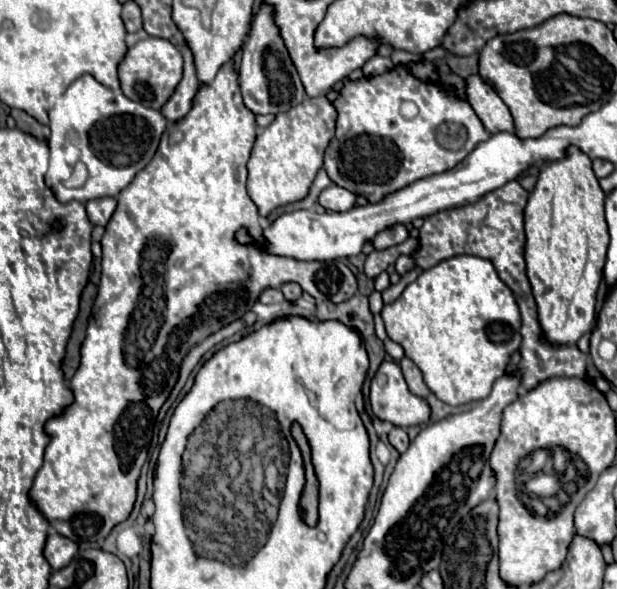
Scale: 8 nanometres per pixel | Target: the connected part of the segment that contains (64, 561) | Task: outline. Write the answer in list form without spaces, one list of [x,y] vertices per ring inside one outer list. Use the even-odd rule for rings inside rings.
[[[51,530],[43,554],[47,556],[47,562],[51,564],[51,568],[59,570],[59,568],[65,568],[73,560],[77,550],[79,550],[77,542],[69,540],[67,536],[61,536],[57,530]]]

